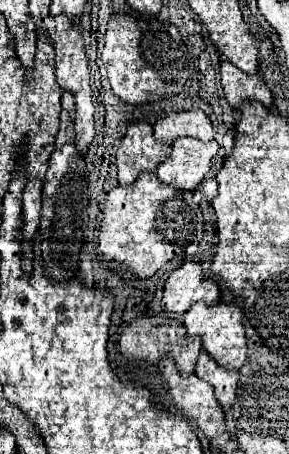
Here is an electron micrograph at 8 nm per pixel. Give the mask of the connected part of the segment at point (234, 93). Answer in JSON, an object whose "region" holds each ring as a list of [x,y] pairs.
{"region":[[[222,61],[220,69],[222,69],[220,83],[224,87],[226,99],[232,105],[232,109],[238,109],[244,99],[260,101],[264,107],[270,107],[272,105],[270,89],[266,87],[266,83],[258,75],[248,75],[248,73],[240,71],[230,61]]]}

